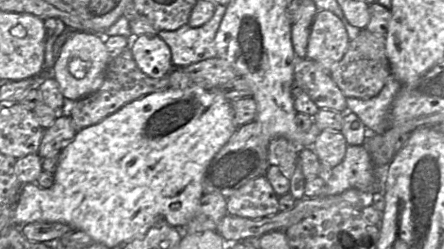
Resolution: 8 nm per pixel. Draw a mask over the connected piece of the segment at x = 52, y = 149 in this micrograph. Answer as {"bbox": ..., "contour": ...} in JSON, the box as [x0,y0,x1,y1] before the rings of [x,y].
{"bbox":[38,114,77,159],"contour":[[[58,114],[53,124],[44,130],[38,155],[44,159],[60,154],[61,150],[73,140],[77,133],[69,116]]]}

